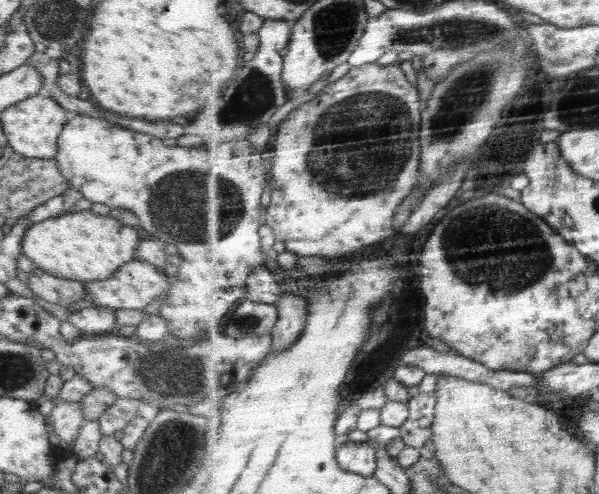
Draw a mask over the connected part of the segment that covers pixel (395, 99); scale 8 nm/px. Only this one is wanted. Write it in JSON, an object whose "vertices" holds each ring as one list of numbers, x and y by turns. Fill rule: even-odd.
{"vertices":[[371,62,360,67,352,67,350,71,340,80,326,86,316,98,298,108,294,113,280,124,275,143,276,166,271,174,272,202,267,211,267,225,273,229,276,240,284,242,286,249,290,252,297,252,300,256,328,256,328,258,344,258,352,256,362,248,368,248,372,244,378,244,390,236,396,234,392,230,395,226,394,218,399,213,399,206,413,193,421,174,423,146,422,136,422,112,423,100,421,90,410,83,406,72,400,65,394,64,384,67,378,62]]}

